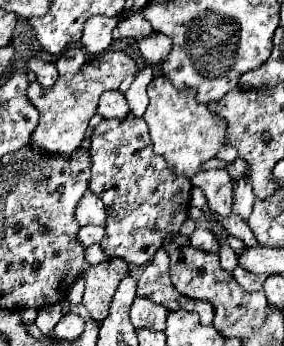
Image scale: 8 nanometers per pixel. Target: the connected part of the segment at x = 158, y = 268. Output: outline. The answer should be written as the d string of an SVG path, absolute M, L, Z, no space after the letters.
M161 248L149 266L143 270L139 282L137 282L137 294L153 300L155 304L165 306L167 310L193 310L199 314L201 324L213 322L213 306L209 302L201 300L189 300L187 296L181 296L169 278L169 254L165 248Z

